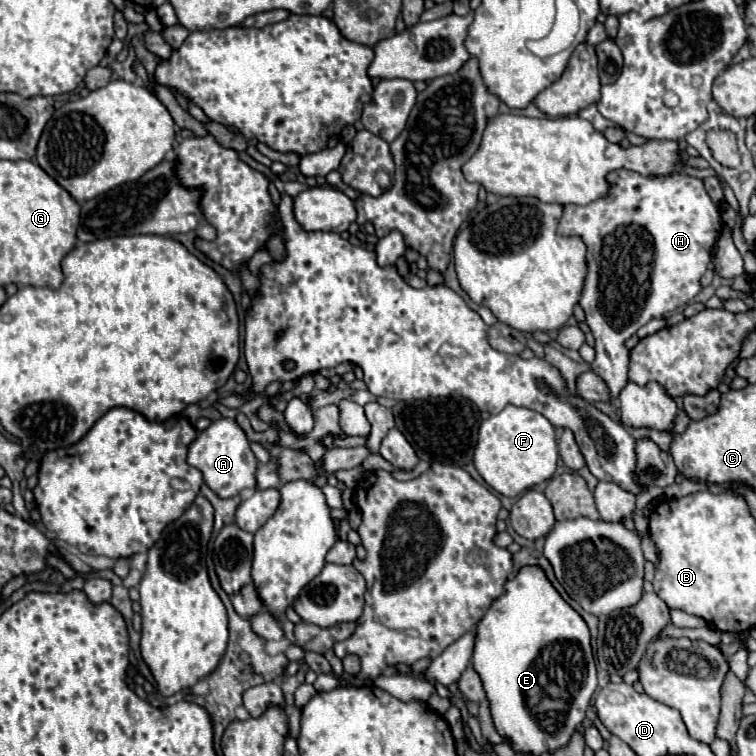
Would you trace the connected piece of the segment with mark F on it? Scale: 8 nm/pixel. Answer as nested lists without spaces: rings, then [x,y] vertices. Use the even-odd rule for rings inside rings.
[[[507,405],[501,413],[481,423],[475,447],[475,467],[481,477],[501,495],[517,497],[525,489],[553,477],[557,469],[557,437],[553,425],[537,411]]]

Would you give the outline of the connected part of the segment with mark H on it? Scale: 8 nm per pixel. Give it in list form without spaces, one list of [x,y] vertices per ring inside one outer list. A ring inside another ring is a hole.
[[[619,169],[607,175],[609,193],[589,205],[563,205],[559,235],[575,235],[587,245],[587,275],[581,289],[579,305],[585,311],[585,321],[595,337],[597,357],[591,363],[593,371],[609,385],[613,399],[627,383],[629,349],[625,347],[639,327],[651,319],[661,319],[677,307],[685,307],[701,291],[701,277],[711,263],[711,251],[721,231],[721,209],[707,195],[703,181],[685,173],[643,177],[635,171]]]

